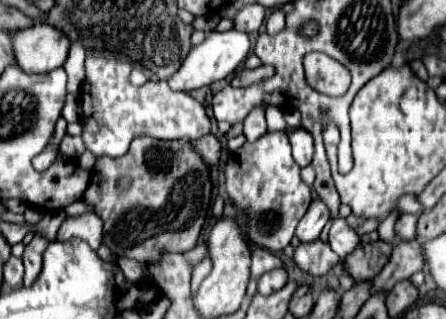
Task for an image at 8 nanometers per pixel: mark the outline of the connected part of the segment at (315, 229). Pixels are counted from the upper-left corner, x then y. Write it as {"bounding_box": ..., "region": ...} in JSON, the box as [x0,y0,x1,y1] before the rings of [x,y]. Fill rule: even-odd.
{"bounding_box":[296,199,328,243],"region":[[[314,199],[310,203],[310,209],[306,211],[306,215],[302,217],[302,221],[296,227],[296,237],[300,239],[300,243],[312,243],[320,237],[320,231],[324,229],[324,225],[328,223],[328,209],[326,205],[322,205],[322,201]]]}

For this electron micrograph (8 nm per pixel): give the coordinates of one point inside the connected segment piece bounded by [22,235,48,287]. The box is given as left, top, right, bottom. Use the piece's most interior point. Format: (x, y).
(32, 258)

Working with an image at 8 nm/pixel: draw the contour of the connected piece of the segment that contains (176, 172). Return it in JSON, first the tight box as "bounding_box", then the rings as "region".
{"bounding_box":[82,135,210,265],"region":[[[142,135],[142,137],[136,137],[130,143],[130,149],[128,149],[126,155],[122,155],[118,159],[100,157],[96,161],[96,165],[92,169],[90,185],[88,185],[82,201],[88,203],[94,209],[94,213],[104,221],[104,245],[108,245],[116,257],[128,257],[128,259],[140,261],[144,265],[152,265],[152,263],[158,263],[162,259],[162,255],[166,255],[166,253],[186,253],[186,251],[190,251],[190,249],[196,247],[200,229],[202,229],[204,219],[206,219],[206,211],[208,211],[208,205],[210,205],[210,173],[208,173],[206,163],[202,161],[202,157],[198,157],[198,153],[194,153],[190,149],[190,143],[186,143],[186,141],[158,141],[154,137]]]}

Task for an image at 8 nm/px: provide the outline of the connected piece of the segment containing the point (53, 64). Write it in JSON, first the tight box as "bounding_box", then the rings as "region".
{"bounding_box":[14,23,70,73],"region":[[[40,23],[14,33],[14,57],[26,73],[48,73],[64,65],[70,39],[60,29]]]}

